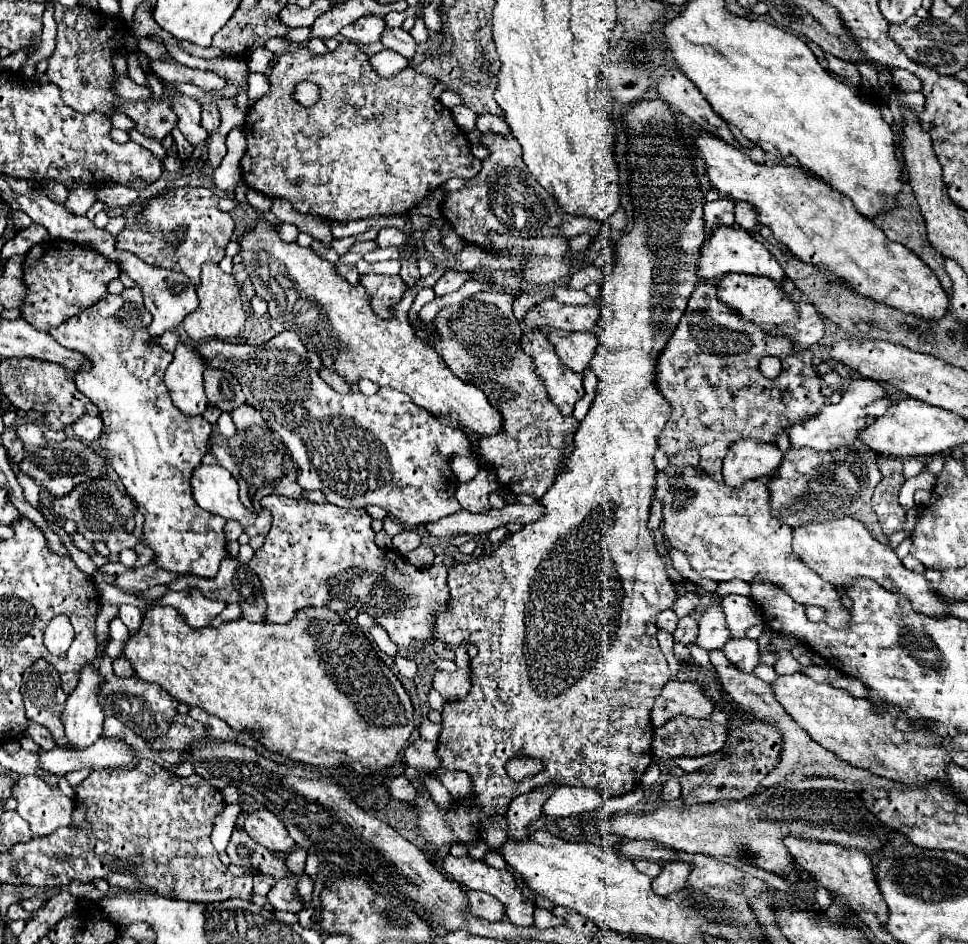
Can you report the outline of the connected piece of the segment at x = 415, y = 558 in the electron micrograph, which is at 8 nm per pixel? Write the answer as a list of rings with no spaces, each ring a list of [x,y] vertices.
[[[421,545],[419,549],[413,549],[413,551],[409,551],[409,555],[405,555],[405,559],[407,559],[411,565],[419,567],[419,569],[427,569],[427,567],[433,563],[433,559],[435,559],[435,553],[433,553],[433,549],[431,549],[431,547],[427,547],[427,545]]]

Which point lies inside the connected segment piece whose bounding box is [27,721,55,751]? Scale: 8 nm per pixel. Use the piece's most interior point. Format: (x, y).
(34, 730)

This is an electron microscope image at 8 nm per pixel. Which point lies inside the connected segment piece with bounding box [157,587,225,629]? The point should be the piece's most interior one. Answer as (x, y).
(198, 612)

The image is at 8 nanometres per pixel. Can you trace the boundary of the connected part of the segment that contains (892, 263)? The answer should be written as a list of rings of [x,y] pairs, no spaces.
[[[697,131],[691,133],[691,141],[695,143],[705,167],[707,177],[713,187],[721,195],[727,195],[735,201],[747,201],[759,209],[759,223],[773,229],[773,235],[801,261],[813,263],[817,267],[831,269],[835,275],[839,275],[843,281],[847,281],[857,293],[867,295],[871,299],[877,299],[889,307],[897,307],[905,313],[915,313],[925,319],[941,319],[947,313],[949,299],[943,287],[939,285],[939,279],[933,275],[933,271],[905,245],[895,243],[887,239],[887,235],[877,229],[871,219],[865,215],[859,215],[853,207],[851,199],[843,193],[835,191],[825,183],[823,179],[815,177],[811,171],[805,171],[803,167],[793,165],[769,165],[769,163],[753,163],[741,149],[725,143],[723,139],[707,133]]]

